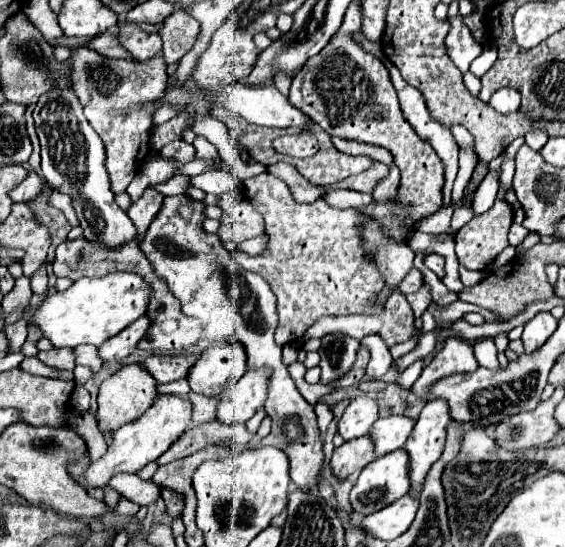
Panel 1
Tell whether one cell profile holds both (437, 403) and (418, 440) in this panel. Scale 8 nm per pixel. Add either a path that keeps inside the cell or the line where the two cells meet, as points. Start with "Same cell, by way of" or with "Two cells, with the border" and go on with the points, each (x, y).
Same cell, by way of (421, 439)

